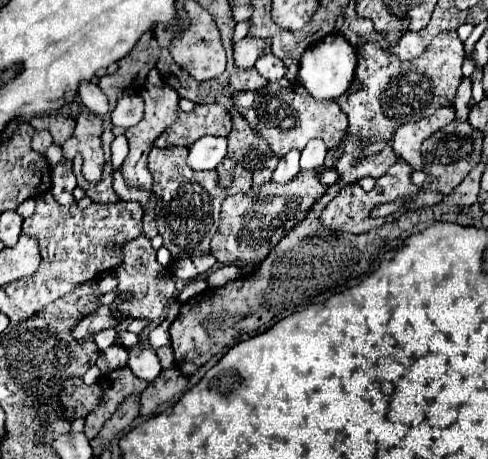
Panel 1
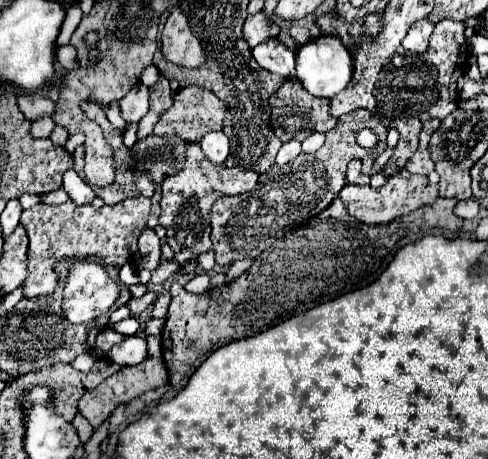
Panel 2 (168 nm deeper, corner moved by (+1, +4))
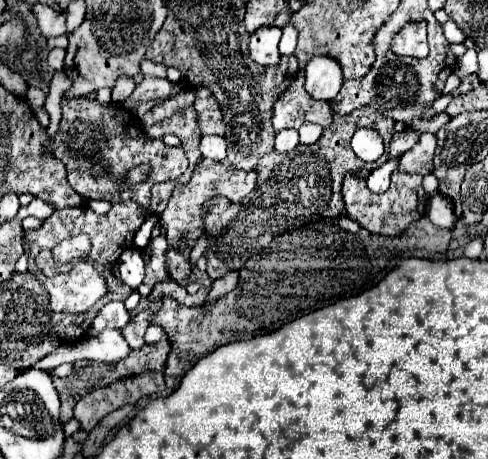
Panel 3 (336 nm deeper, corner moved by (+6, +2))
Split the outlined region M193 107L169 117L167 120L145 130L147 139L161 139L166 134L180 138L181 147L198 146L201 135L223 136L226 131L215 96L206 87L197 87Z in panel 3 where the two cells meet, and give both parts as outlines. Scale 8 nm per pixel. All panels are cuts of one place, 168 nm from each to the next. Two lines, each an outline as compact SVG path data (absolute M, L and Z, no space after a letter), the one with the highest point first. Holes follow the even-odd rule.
M197 87L193 107L197 116L197 128L201 135L223 136L226 131L215 96L206 87Z
M194 107L181 109L174 116L145 130L145 137L150 140L161 139L166 134L174 134L180 138L182 148L198 146L201 140L201 132L197 128L197 116Z

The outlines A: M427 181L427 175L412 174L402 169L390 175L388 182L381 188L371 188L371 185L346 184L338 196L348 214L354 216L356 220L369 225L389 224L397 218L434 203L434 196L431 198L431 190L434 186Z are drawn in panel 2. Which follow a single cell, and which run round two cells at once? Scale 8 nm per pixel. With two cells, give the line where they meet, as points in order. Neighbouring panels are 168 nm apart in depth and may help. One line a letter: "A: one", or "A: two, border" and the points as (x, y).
A: one

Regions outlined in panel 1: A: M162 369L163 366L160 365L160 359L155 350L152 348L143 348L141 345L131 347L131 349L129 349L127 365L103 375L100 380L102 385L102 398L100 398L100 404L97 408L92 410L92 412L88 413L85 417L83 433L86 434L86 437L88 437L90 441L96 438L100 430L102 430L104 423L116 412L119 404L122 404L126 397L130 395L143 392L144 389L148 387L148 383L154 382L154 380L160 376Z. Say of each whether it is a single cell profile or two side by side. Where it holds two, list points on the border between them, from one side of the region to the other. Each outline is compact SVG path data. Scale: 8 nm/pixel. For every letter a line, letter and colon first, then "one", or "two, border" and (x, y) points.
A: two, border (127, 364), (137, 377), (147, 383)

